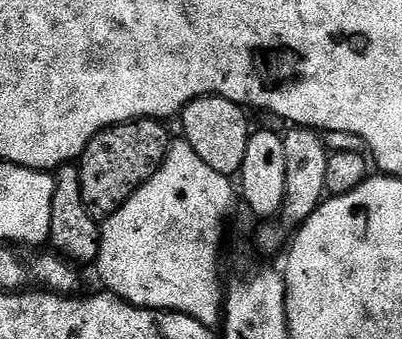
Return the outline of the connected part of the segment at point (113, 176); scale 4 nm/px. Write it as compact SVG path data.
M129 120L126 124L112 124L110 128L102 128L95 138L85 147L85 152L79 158L79 182L83 194L83 206L87 206L87 214L98 222L104 222L108 216L115 214L143 186L149 181L149 177L157 171L164 162L165 154L169 151L171 135L165 129L166 125L160 120Z

